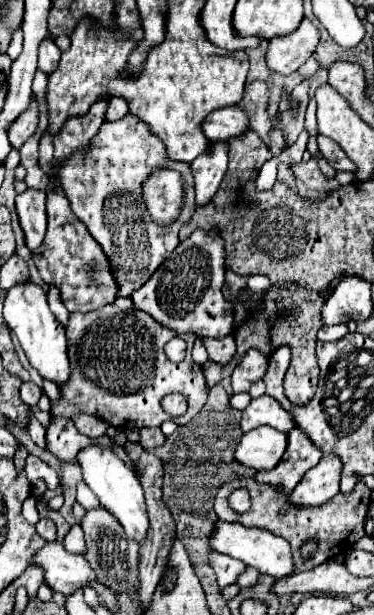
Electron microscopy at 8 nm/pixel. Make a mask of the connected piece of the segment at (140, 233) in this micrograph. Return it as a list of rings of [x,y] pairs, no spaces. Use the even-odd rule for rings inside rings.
[[[127,114],[117,122],[103,122],[85,150],[77,150],[61,162],[57,176],[71,210],[109,256],[117,284],[121,284],[121,296],[131,296],[139,284],[149,280],[159,264],[175,250],[179,244],[179,228],[185,226],[195,212],[191,166],[187,162],[171,160],[165,144],[133,114]],[[165,164],[171,164],[173,170],[181,172],[183,180],[189,180],[189,184],[185,184],[185,208],[177,224],[173,224],[173,228],[155,228],[145,212],[145,204],[141,204],[141,184],[153,168],[163,168]]]

